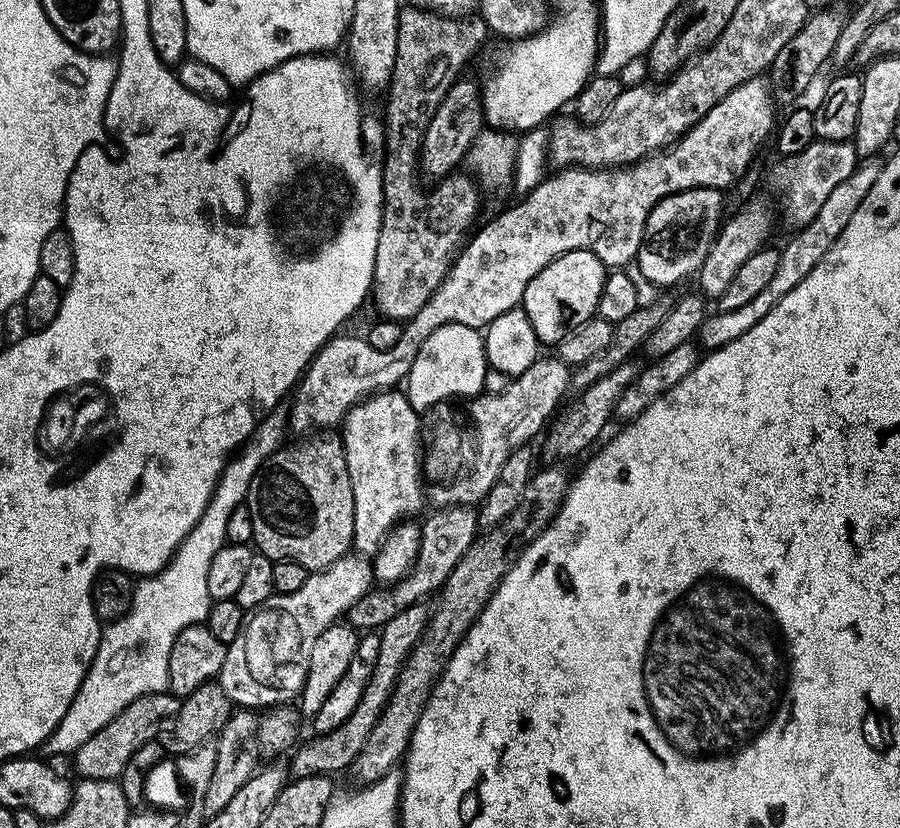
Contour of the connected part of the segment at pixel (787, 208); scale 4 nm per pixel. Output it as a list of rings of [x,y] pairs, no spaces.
[[[817,138],[802,154],[783,157],[781,164],[772,172],[772,188],[780,199],[780,208],[792,226],[809,224],[822,210],[826,197],[854,174],[858,163],[856,148],[847,140],[822,140]]]

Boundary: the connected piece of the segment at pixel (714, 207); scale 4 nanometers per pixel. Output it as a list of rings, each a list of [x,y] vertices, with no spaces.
[[[691,188],[685,192],[676,192],[655,204],[650,210],[644,227],[643,245],[635,258],[635,263],[640,264],[638,272],[657,286],[676,284],[679,280],[686,279],[687,276],[695,277],[699,273],[710,246],[716,241],[716,233],[725,215],[724,200],[720,196],[723,195],[719,188]]]

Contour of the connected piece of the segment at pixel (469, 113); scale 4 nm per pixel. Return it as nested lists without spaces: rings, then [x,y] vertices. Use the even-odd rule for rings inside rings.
[[[461,78],[450,86],[446,98],[438,106],[434,118],[430,118],[430,126],[426,128],[424,141],[420,147],[419,171],[429,176],[429,181],[436,182],[455,173],[459,164],[465,163],[472,144],[485,131],[484,105],[482,92],[472,80]]]

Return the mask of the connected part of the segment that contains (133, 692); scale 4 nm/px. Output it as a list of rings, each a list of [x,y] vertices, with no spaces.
[[[284,410],[267,413],[257,423],[251,436],[240,445],[238,451],[224,467],[224,472],[216,483],[216,489],[202,518],[198,518],[194,530],[190,530],[190,534],[182,541],[180,549],[174,553],[171,562],[156,575],[143,577],[133,587],[132,606],[129,611],[120,619],[111,621],[101,631],[100,645],[70,710],[66,710],[60,725],[47,738],[46,748],[50,751],[75,754],[87,740],[94,738],[94,734],[98,734],[98,730],[102,730],[102,726],[106,726],[106,722],[110,722],[118,713],[126,710],[126,706],[130,706],[134,698],[167,689],[170,646],[174,646],[174,638],[178,638],[178,634],[182,634],[186,626],[205,623],[208,611],[213,606],[214,599],[210,594],[210,586],[206,586],[206,581],[210,574],[210,562],[214,562],[214,554],[218,554],[218,550],[222,550],[228,543],[226,526],[230,523],[230,514],[234,514],[234,510],[238,510],[238,506],[247,501],[250,482],[254,482],[254,474],[258,474],[262,465],[276,453],[277,448],[285,443],[284,432],[286,433],[287,428],[288,412]]]

